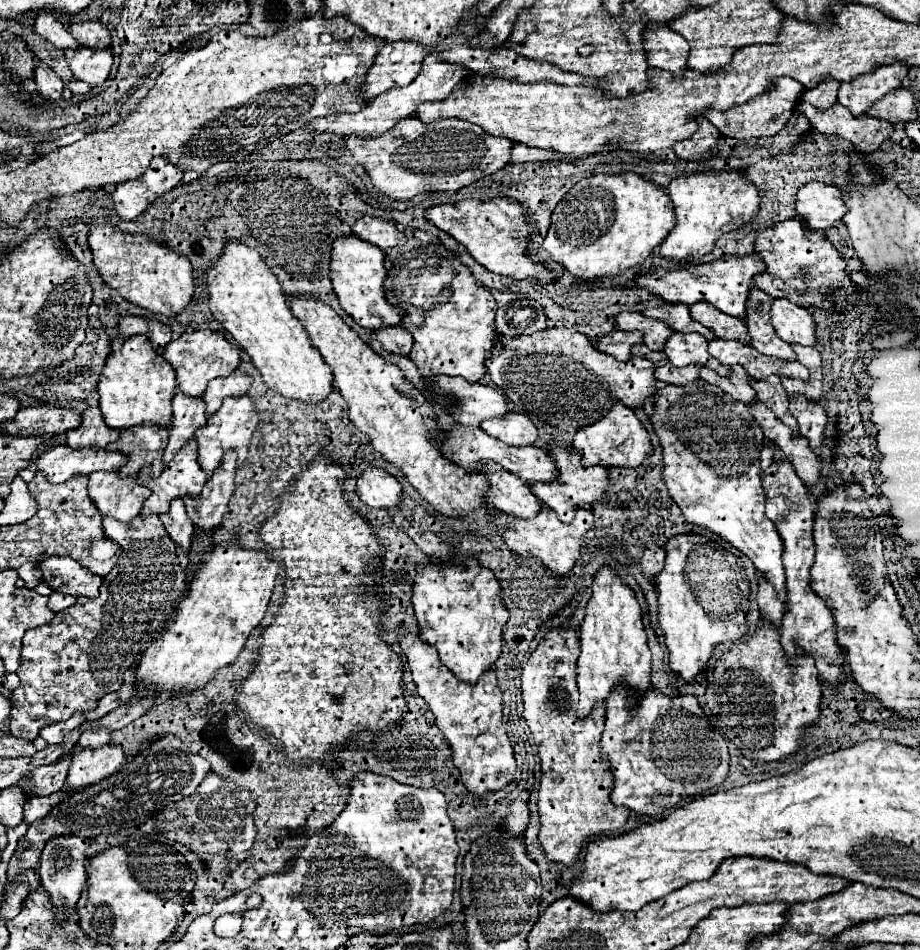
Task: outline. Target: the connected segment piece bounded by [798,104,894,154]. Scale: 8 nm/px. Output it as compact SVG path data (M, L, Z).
M798 104L798 110L810 120L816 132L846 138L864 154L878 150L878 146L894 132L894 126L890 122L872 116L854 118L842 104L834 104L824 112L816 110L810 104Z

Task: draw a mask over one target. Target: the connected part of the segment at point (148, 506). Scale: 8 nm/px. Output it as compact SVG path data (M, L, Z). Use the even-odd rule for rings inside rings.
M190 440L172 458L172 462L166 464L156 480L150 480L142 472L140 482L144 482L144 486L152 490L152 496L144 504L142 518L148 518L150 514L164 514L166 510L170 510L170 502L174 502L174 498L196 498L206 484L206 474L196 460L196 440Z

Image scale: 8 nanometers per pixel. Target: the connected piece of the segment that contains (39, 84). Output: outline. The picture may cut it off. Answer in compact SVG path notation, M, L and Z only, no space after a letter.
M38 64L34 68L34 82L38 92L48 98L50 102L58 102L62 96L62 80L44 64Z

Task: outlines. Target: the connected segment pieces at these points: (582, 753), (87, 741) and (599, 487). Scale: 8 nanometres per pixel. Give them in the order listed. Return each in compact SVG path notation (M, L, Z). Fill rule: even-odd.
M560 628L550 630L532 656L522 666L522 698L524 698L524 720L532 730L534 742L538 746L540 766L542 766L542 782L538 792L538 812L540 812L540 844L552 862L560 862L564 866L572 866L578 860L578 854L592 836L616 834L628 820L628 812L610 802L612 776L608 766L602 764L600 758L600 736L604 730L604 706L596 706L592 714L584 720L576 718L579 695L576 688L576 658L580 655L579 636L574 630ZM542 652L546 654L546 662Z
M90 728L86 730L78 744L76 750L84 750L84 748L102 748L102 744L106 746L110 742L110 730L102 730L102 728Z
M562 442L556 444L556 448L550 450L550 456L556 460L556 468L560 470L560 480L558 482L550 482L550 484L532 484L530 490L548 506L556 512L558 520L562 522L572 522L574 514L578 508L592 508L596 502L602 502L602 498L606 496L610 478L608 478L608 470L604 466L584 466L580 460L576 460L577 450L570 446L564 446Z

